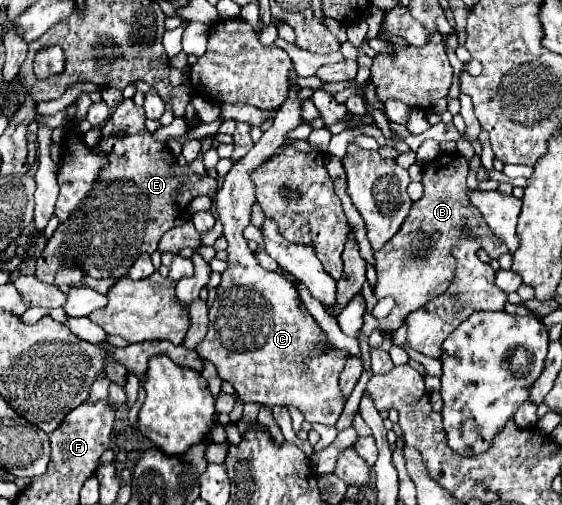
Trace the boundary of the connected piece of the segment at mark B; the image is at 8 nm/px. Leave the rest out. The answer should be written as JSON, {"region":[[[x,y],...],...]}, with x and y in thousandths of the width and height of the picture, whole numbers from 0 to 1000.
{"region":[[[786,303],[769,323],[754,327],[754,390],[733,406],[730,426],[715,442],[715,453],[669,501],[673,560],[665,584],[701,588],[705,604],[687,632],[648,624],[648,663],[658,663],[665,651],[676,651],[680,659],[701,659],[719,640],[726,620],[740,616],[744,608],[797,572],[811,533],[811,521],[801,509],[801,493],[819,469],[851,469],[858,493],[865,493],[875,513],[886,513],[893,501],[904,501],[904,489],[872,457],[872,450],[858,434],[858,422],[836,402],[829,347],[833,323],[815,303]]]}

